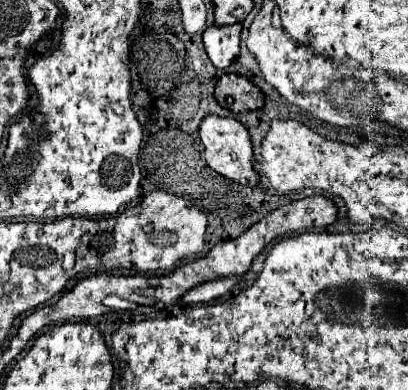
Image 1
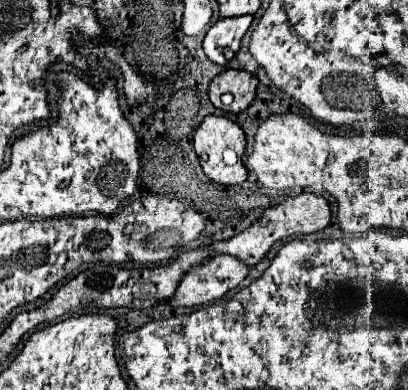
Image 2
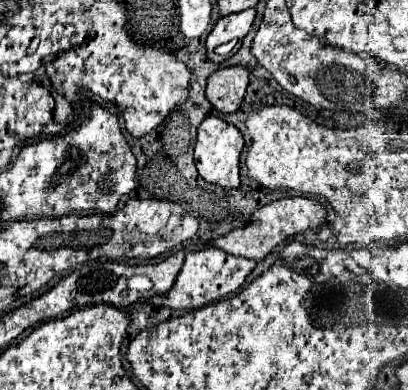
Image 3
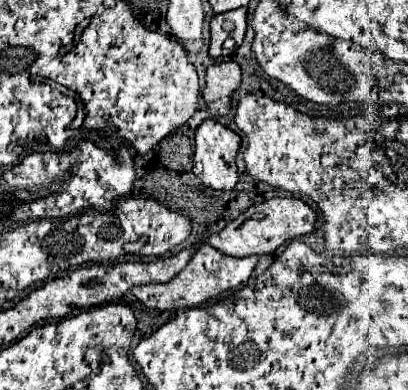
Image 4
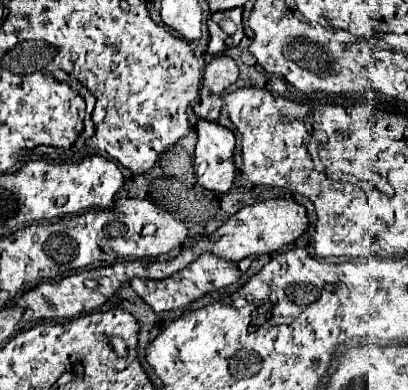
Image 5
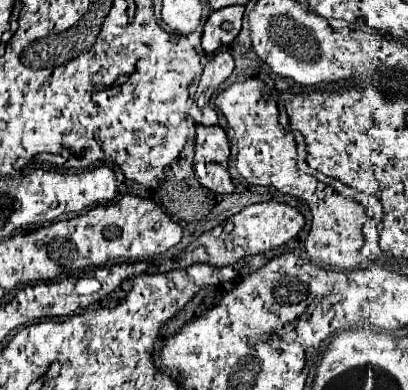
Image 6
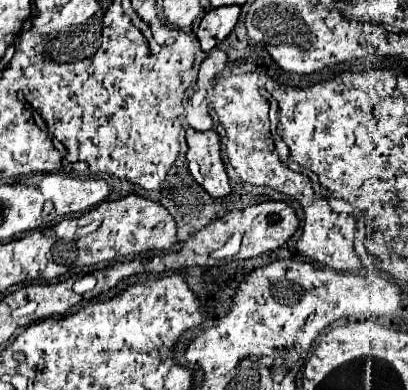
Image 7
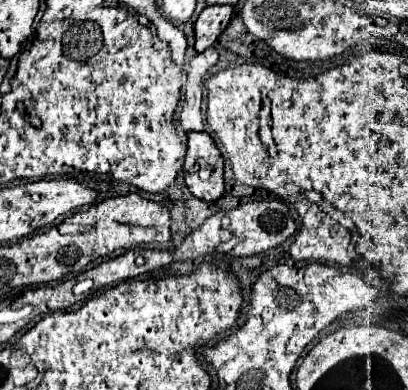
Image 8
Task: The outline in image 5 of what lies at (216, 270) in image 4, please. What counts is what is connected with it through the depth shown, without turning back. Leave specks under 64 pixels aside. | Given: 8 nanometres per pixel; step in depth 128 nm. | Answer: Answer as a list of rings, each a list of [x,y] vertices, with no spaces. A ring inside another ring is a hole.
[[[204,252],[198,260],[194,260],[192,264],[188,264],[182,272],[170,276],[170,278],[164,278],[164,280],[142,280],[142,278],[134,278],[130,284],[134,288],[134,292],[148,304],[152,306],[154,312],[162,312],[162,310],[176,310],[176,308],[182,308],[182,306],[188,306],[190,302],[202,298],[204,294],[211,293],[220,288],[226,288],[234,282],[238,282],[248,268],[252,264],[254,257],[247,257],[238,262],[232,262],[224,260],[224,258],[218,258],[210,252]]]

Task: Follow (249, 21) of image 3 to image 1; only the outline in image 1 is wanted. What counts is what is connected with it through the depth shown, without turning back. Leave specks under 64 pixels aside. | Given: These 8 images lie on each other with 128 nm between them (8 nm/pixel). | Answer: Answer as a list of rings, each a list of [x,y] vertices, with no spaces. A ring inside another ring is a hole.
[[[242,24],[210,26],[204,30],[204,48],[216,68],[228,68],[240,54]]]

